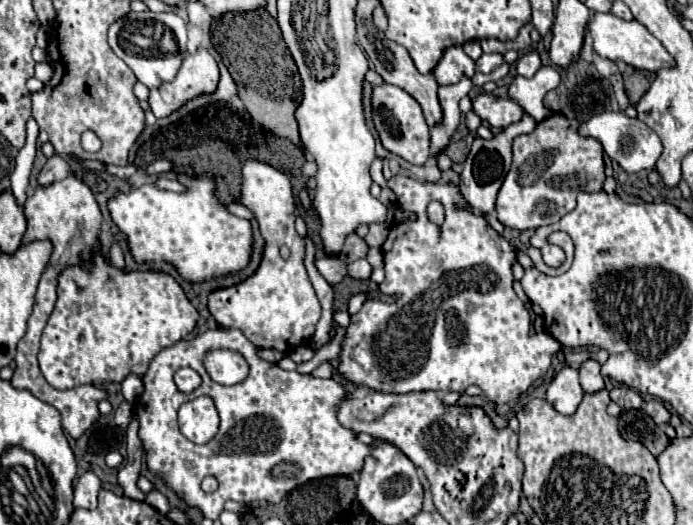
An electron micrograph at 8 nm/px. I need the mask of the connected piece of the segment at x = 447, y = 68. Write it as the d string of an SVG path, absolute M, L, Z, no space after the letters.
M452 46L433 70L439 85L455 84L462 76L474 76L474 60L466 56L462 46Z

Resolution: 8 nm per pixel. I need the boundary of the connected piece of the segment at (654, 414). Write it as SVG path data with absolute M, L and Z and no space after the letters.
M656 398L646 400L644 410L646 410L646 414L648 414L656 424L664 424L664 422L670 420L670 412L668 412L668 410L664 408L664 404L662 404L660 400L656 400Z

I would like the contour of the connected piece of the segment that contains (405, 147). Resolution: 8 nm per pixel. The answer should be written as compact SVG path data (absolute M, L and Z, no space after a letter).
M382 84L374 88L372 106L374 106L374 124L378 128L382 146L392 154L402 156L410 164L424 164L430 158L430 128L424 120L420 104L402 88Z

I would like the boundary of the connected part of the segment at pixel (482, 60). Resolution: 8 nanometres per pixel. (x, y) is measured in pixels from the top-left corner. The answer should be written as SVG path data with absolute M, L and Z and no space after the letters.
M482 54L478 60L476 60L476 70L484 72L484 74L490 74L494 68L498 68L500 64L504 62L504 56L502 54Z

